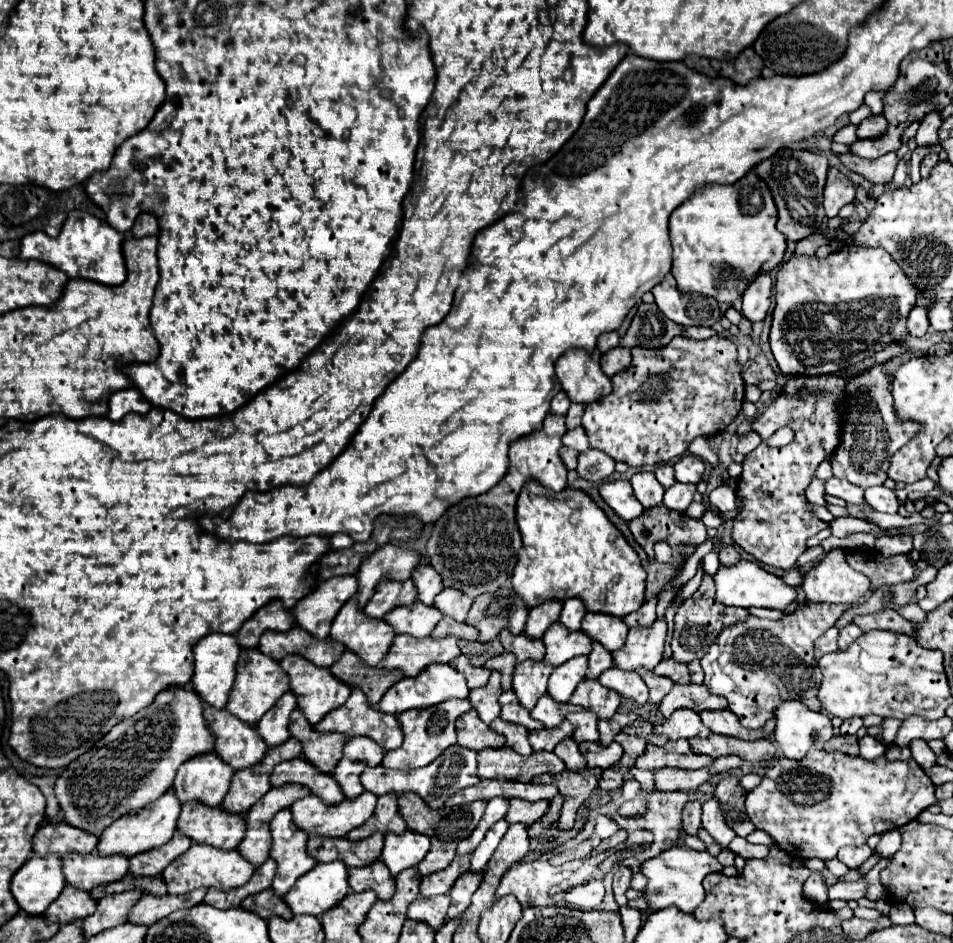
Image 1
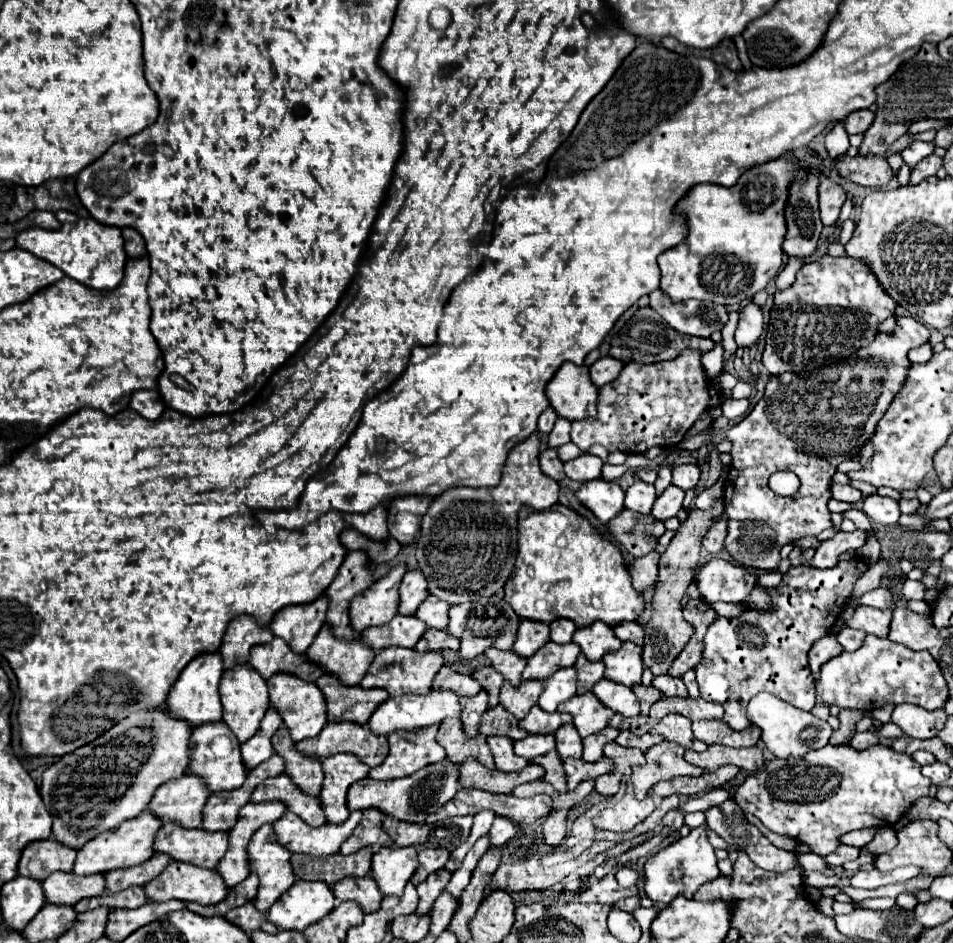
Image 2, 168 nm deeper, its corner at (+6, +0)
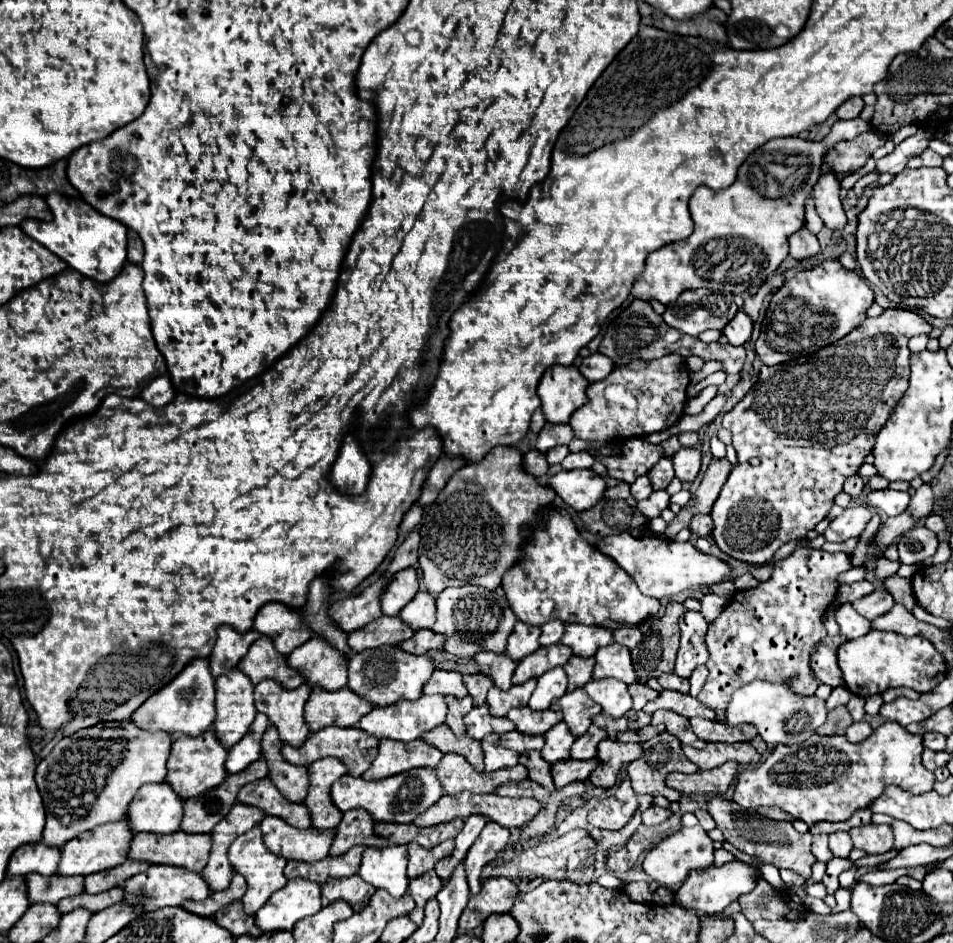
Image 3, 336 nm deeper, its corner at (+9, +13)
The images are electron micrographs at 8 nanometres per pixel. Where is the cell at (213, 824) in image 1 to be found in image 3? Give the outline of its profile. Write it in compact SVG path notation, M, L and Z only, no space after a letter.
M175 831L171 835L137 833L131 841L131 859L143 859L157 865L179 865L191 871L203 871L211 851L211 835L189 835Z

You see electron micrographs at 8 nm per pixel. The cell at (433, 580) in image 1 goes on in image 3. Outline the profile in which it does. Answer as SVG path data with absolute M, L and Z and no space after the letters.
M413 567L401 569L381 595L381 609L385 615L397 615L419 591L419 577Z

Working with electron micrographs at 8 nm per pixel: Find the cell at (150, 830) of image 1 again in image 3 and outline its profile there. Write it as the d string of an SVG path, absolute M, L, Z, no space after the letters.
M119 819L115 823L105 823L91 831L85 831L83 835L79 835L79 839L71 839L71 843L65 843L61 847L61 861L59 861L57 873L85 877L85 875L121 865L121 863L125 863L125 859L129 859L127 855L129 855L129 847L131 847L131 837L133 837L133 833L131 833L127 819Z

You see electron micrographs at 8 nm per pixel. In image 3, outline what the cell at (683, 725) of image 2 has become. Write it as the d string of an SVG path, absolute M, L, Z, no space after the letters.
M659 709L653 713L653 719L651 719L651 725L665 725L665 729L679 737L681 743L689 745L689 747L695 747L695 749L703 749L707 743L703 743L697 735L693 735L691 727L689 727L689 719L687 717L681 717L673 711L667 711L667 709Z

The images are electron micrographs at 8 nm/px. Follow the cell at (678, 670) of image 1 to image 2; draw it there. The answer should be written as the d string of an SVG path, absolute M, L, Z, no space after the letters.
M656 676L654 678L654 688L658 688L662 692L662 696L666 696L666 698L672 698L672 696L686 698L688 696L688 690L686 690L684 682L678 680L678 678L672 678L672 676Z

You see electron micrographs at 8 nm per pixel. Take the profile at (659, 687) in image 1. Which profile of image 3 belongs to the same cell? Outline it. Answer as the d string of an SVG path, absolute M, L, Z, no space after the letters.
M641 683L629 685L629 693L633 697L633 711L641 711L645 707L645 703L649 703L651 699L655 699L659 695L655 689L651 689L649 685L641 685Z

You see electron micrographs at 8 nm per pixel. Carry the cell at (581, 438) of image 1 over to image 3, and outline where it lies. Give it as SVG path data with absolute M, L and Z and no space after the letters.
M557 445L557 447L553 447L553 449L547 453L549 465L561 463L561 461L567 457L567 453L569 453L569 447L567 447L567 445Z

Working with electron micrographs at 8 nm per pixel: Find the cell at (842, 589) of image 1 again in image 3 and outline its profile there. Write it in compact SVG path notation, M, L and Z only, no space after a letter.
M865 505L847 507L843 515L835 517L829 527L823 531L825 541L845 541L849 537L859 537L865 529L865 525L871 519L871 511Z

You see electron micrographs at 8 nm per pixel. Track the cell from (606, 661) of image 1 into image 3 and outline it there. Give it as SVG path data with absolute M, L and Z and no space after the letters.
M573 655L563 667L567 677L569 677L567 691L573 691L573 689L583 687L585 683L589 683L591 675L593 675L593 665L595 665L595 657L577 657L577 655Z

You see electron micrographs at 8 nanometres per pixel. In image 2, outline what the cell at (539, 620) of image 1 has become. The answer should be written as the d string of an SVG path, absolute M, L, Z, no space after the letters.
M522 620L520 628L518 628L516 642L514 642L514 652L522 658L530 658L548 642L548 634L550 634L548 624Z

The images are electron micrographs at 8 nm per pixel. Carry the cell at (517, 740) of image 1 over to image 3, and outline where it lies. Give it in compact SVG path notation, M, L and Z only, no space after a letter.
M491 733L483 741L483 753L485 753L485 771L497 771L503 767L513 767L519 761L519 753L501 747L499 735Z

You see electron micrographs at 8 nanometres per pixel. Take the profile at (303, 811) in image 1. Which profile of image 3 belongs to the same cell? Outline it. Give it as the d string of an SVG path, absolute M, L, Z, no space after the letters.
M267 815L261 821L261 831L269 851L279 853L285 859L297 859L307 863L327 857L329 847L335 839L335 829L329 831L319 831L315 827L297 829L289 825L285 819L279 819L275 815Z

